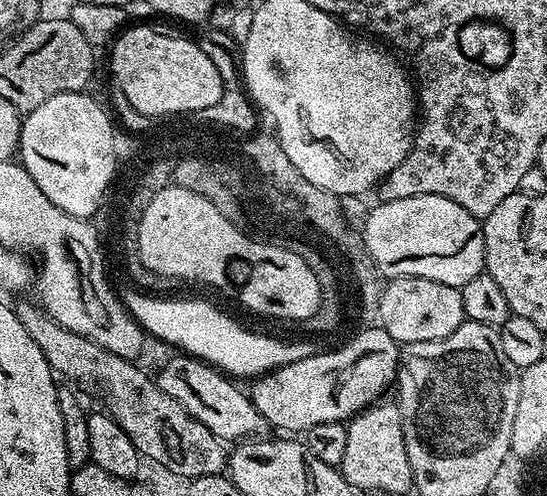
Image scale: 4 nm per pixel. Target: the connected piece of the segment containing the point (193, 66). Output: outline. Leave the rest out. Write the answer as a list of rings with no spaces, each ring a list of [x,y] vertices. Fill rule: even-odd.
[[[137,25],[134,29],[128,29],[126,28],[111,45],[111,50],[113,49],[114,77],[112,80],[123,89],[123,93],[127,95],[127,100],[131,103],[131,107],[135,111],[139,111],[149,117],[170,118],[178,114],[197,114],[201,109],[213,107],[219,101],[219,97],[223,95],[223,91],[225,90],[225,84],[221,78],[221,67],[215,63],[211,63],[211,59],[207,59],[207,51],[203,51],[196,40],[193,42],[189,37],[176,37],[173,33],[164,33],[161,29],[152,29],[149,25]]]

